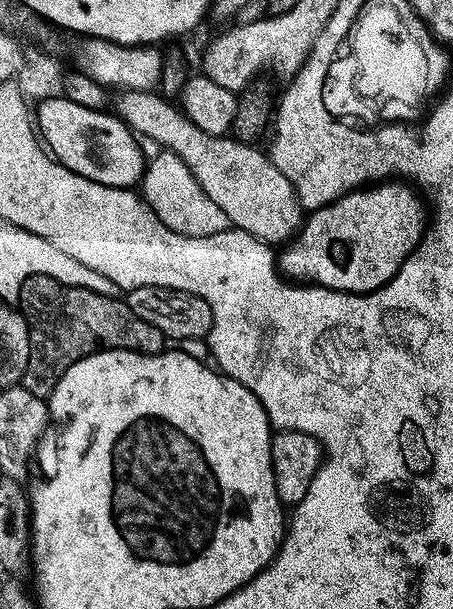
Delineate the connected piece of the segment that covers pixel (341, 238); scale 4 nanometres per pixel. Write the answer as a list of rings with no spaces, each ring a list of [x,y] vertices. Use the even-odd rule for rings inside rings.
[[[376,183],[371,187],[361,187],[355,189],[353,193],[348,193],[345,197],[339,197],[336,201],[330,201],[321,204],[320,209],[316,209],[312,214],[307,214],[306,220],[303,222],[302,228],[297,232],[296,236],[291,238],[288,250],[278,257],[278,265],[282,270],[285,278],[291,279],[296,283],[315,283],[326,287],[327,289],[335,289],[337,293],[373,293],[376,289],[380,289],[383,285],[388,284],[392,277],[400,269],[400,264],[404,262],[408,256],[416,251],[417,245],[420,244],[421,237],[426,232],[426,217],[424,221],[424,209],[420,206],[417,190],[408,183]]]

